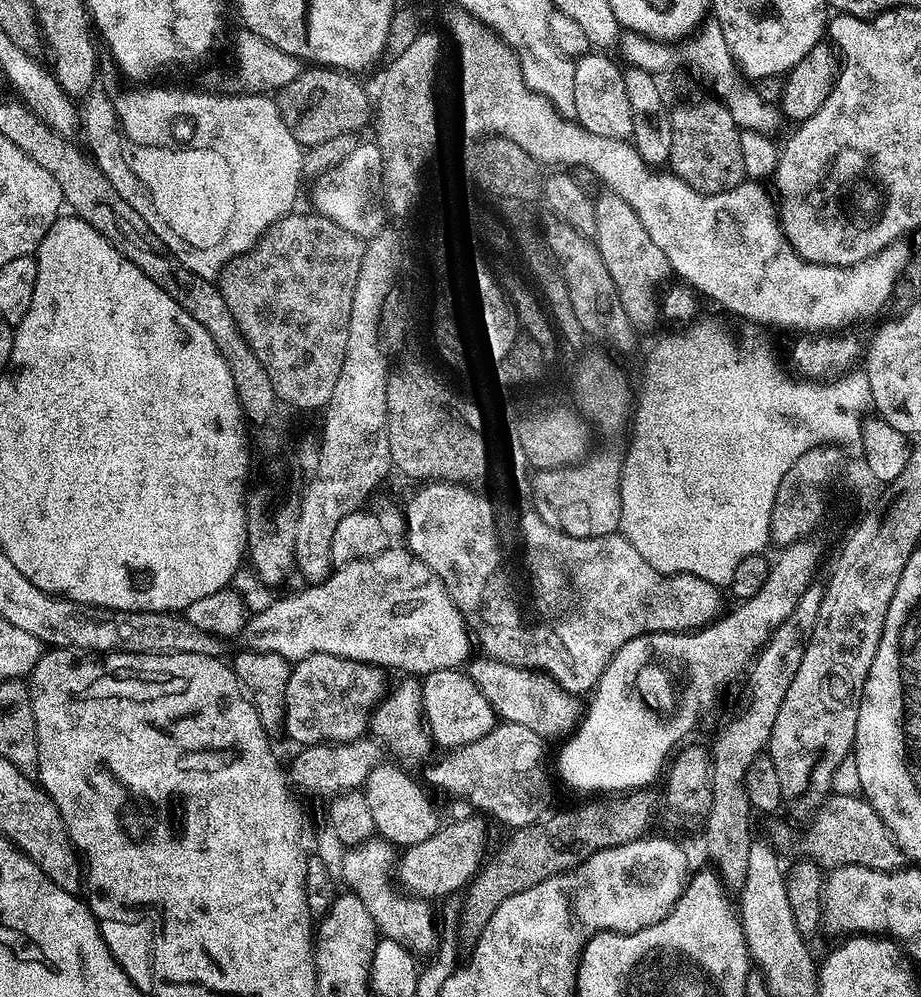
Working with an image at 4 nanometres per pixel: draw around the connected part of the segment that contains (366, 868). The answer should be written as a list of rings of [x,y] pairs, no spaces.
[[[373,838],[364,845],[349,848],[343,853],[344,865],[340,872],[344,875],[347,891],[362,898],[362,906],[370,910],[370,918],[374,918],[379,935],[385,940],[393,940],[408,949],[413,954],[429,953],[438,942],[436,926],[432,922],[432,912],[429,901],[407,898],[399,894],[395,896],[388,885],[388,876],[394,872],[394,848],[383,838]]]

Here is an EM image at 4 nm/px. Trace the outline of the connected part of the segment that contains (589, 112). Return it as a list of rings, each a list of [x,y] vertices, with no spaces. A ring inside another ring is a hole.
[[[592,50],[589,56],[581,55],[575,61],[575,66],[575,119],[586,131],[598,134],[602,138],[628,140],[632,134],[632,99],[626,94],[626,82],[621,66],[616,65],[608,54],[601,54],[596,50]]]

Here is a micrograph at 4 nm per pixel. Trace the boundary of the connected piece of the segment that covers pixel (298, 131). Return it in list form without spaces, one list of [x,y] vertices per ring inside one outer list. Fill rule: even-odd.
[[[308,66],[300,71],[298,78],[284,88],[279,89],[275,97],[276,105],[280,108],[282,122],[286,122],[286,130],[294,134],[294,138],[301,146],[315,146],[322,142],[330,142],[340,137],[351,137],[359,128],[369,127],[373,119],[372,104],[368,101],[368,90],[363,83],[360,84],[355,75],[347,72],[337,72],[323,66]]]

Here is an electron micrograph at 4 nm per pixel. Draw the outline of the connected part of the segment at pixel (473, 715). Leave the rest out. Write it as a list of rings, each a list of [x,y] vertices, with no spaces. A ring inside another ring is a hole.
[[[443,668],[437,672],[429,672],[427,676],[423,677],[420,686],[420,703],[422,705],[422,720],[426,725],[426,732],[430,737],[431,743],[433,745],[437,744],[437,746],[440,747],[440,750],[451,750],[454,748],[461,748],[462,746],[466,746],[470,742],[474,742],[478,738],[482,738],[494,726],[494,713],[488,699],[486,699],[485,696],[481,694],[478,687],[471,682],[471,680],[465,675],[463,671],[457,670],[455,668]]]

